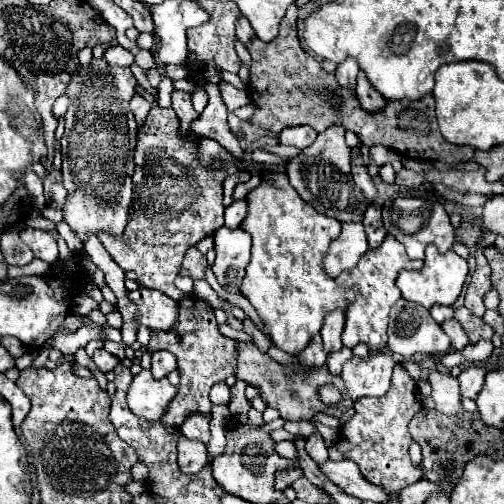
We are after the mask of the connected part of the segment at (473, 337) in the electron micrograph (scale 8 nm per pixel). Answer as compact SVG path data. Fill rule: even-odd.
M461 306L461 308L455 310L455 318L461 322L461 326L465 328L465 332L467 332L467 336L469 336L469 340L473 344L479 342L479 340L491 340L491 336L493 336L491 326L485 324L483 318L473 316L465 306Z

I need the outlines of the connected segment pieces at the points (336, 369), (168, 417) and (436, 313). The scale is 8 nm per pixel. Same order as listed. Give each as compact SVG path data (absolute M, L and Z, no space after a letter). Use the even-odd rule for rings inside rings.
M341 348L341 350L337 350L337 352L331 352L329 356L327 356L327 366L329 366L329 370L333 372L333 374L341 374L341 366L349 360L353 356L353 352L349 350L349 348Z
M193 292L187 294L183 300L179 300L179 318L169 330L151 332L147 350L151 352L151 348L165 348L177 356L177 364L181 372L179 392L167 406L165 414L161 416L161 422L173 428L179 428L181 422L187 418L187 414L191 412L199 410L203 414L209 414L211 386L215 382L223 382L229 374L237 372L237 342L219 332L213 308Z
M433 306L429 312L431 312L431 316L433 316L439 324L443 324L443 322L449 320L449 318L453 318L453 308L451 308L451 306Z

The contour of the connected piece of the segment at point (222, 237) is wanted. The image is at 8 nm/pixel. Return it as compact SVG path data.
M221 226L215 232L215 264L211 266L217 282L229 294L241 294L245 266L249 262L251 236L241 228L229 230Z

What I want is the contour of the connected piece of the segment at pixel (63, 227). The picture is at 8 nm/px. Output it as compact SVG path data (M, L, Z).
M65 221L56 223L56 228L71 251L81 251L83 249L83 243Z

